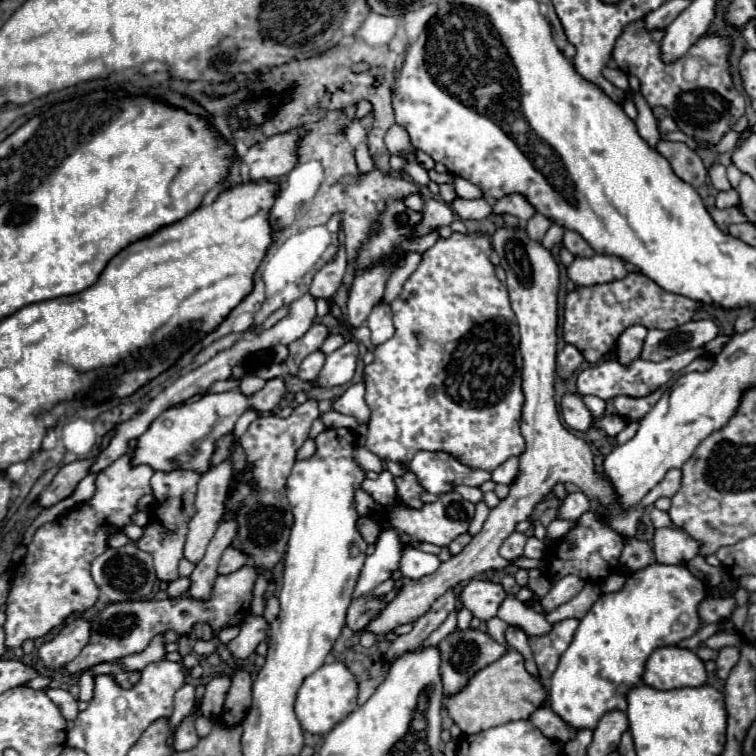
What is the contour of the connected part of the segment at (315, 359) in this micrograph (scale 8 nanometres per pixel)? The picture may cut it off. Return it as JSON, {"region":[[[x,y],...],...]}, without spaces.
{"region":[[[321,351],[307,355],[299,367],[299,379],[307,381],[307,383],[315,381],[315,377],[319,377],[319,373],[323,369],[323,361],[325,361],[325,355]]]}

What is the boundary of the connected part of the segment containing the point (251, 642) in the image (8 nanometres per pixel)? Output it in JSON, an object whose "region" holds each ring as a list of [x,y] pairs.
{"region":[[[249,615],[241,625],[239,635],[227,645],[229,653],[235,659],[247,659],[255,651],[255,647],[267,637],[267,631],[269,631],[269,623],[263,617]]]}

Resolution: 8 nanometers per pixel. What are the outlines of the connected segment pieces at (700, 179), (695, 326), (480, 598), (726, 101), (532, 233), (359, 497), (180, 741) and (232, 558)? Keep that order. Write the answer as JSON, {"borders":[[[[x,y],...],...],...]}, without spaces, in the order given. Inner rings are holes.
{"borders":[[[[659,141],[655,147],[673,167],[675,175],[681,177],[685,183],[699,187],[705,183],[707,177],[707,169],[701,161],[701,157],[685,143],[679,141]]],[[[709,319],[689,321],[689,323],[683,323],[683,325],[669,329],[669,331],[651,329],[645,339],[641,359],[665,361],[667,357],[677,355],[677,351],[681,353],[687,349],[703,347],[705,343],[715,339],[717,333],[719,333],[717,325]]],[[[473,579],[469,585],[465,585],[459,593],[461,605],[469,609],[477,619],[487,621],[497,615],[497,609],[509,595],[505,593],[501,583],[493,581],[477,581]]],[[[643,19],[629,23],[615,41],[613,59],[623,73],[635,75],[641,81],[641,95],[651,107],[663,107],[667,115],[675,119],[679,131],[697,143],[715,147],[721,137],[733,129],[739,117],[745,115],[745,97],[733,89],[729,69],[733,41],[729,37],[705,33],[683,57],[665,63],[661,59],[663,33],[663,29],[647,29]]],[[[535,215],[535,217],[531,217],[527,221],[525,229],[527,229],[527,235],[531,237],[531,241],[541,241],[543,235],[545,235],[545,231],[549,229],[549,225],[551,225],[549,219],[545,219],[543,215]]],[[[355,489],[355,505],[357,505],[359,515],[369,515],[371,509],[373,509],[373,505],[375,505],[375,501],[373,501],[373,497],[371,497],[369,493],[365,493],[363,489]]],[[[186,717],[175,732],[174,749],[177,752],[189,750],[197,745],[199,739],[195,730],[195,720]]],[[[227,547],[223,557],[221,557],[221,563],[219,563],[219,573],[229,575],[229,573],[241,569],[245,565],[245,561],[247,561],[247,557],[241,551],[237,551],[233,547]]]]}

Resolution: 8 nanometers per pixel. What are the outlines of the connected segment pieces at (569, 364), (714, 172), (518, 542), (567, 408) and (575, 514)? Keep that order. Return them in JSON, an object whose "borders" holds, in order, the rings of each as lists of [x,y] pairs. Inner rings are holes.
{"borders":[[[[565,345],[565,349],[557,353],[557,375],[565,381],[581,365],[581,361],[581,353],[573,345]]],[[[713,165],[709,169],[709,177],[711,177],[711,183],[713,183],[715,189],[719,189],[719,191],[731,189],[731,183],[729,183],[729,179],[725,175],[725,167],[723,165]]],[[[511,533],[511,535],[505,539],[505,543],[501,545],[501,549],[499,549],[501,557],[507,559],[507,561],[513,561],[513,559],[521,557],[521,555],[523,555],[525,541],[527,541],[527,537],[525,537],[523,533]]],[[[565,395],[561,401],[561,415],[565,423],[575,431],[587,431],[593,423],[591,411],[585,407],[579,395]]],[[[569,493],[563,503],[557,509],[557,519],[567,519],[567,521],[577,521],[587,509],[591,509],[591,501],[585,493]]]]}

